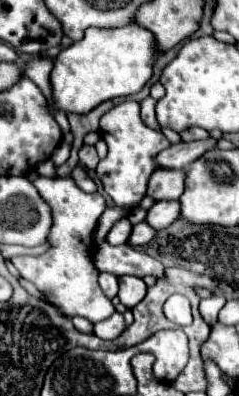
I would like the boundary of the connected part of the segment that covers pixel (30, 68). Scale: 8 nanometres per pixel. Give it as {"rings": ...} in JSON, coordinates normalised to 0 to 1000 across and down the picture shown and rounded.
{"rings":[[[163,144],[113,154],[88,174],[96,194],[121,194],[138,210],[155,210],[197,250],[213,245],[213,215],[205,215],[213,169],[222,169],[222,154],[205,144]]]}

